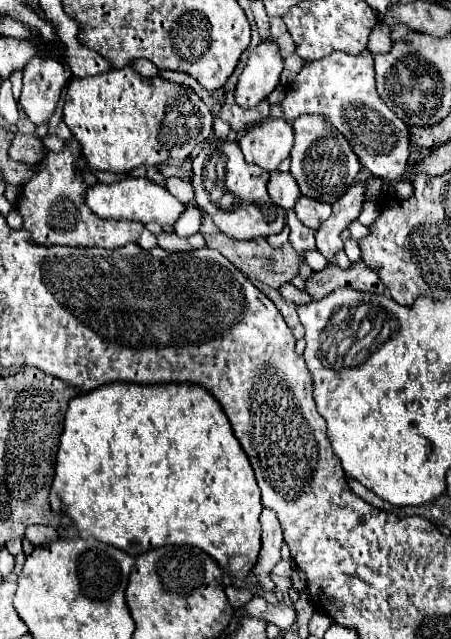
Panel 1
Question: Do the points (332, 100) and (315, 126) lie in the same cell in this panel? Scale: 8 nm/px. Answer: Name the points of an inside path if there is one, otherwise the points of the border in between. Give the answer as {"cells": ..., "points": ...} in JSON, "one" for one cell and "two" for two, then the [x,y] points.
{"cells":"two","points":[[292,124],[299,115],[325,116],[328,119],[328,124],[333,125],[334,130],[339,131],[339,133],[342,133],[347,138],[362,165]]}

